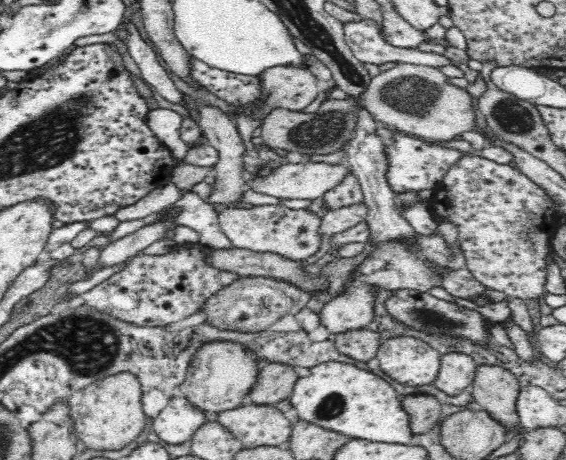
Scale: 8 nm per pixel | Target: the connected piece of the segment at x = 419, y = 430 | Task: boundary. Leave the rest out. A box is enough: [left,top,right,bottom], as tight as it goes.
[400,393,441,436]

